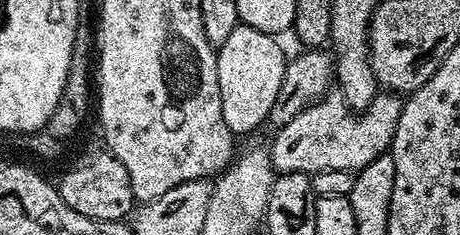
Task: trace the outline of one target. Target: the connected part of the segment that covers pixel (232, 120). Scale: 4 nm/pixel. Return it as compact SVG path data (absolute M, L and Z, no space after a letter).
M238 25L231 37L216 48L223 121L227 121L227 129L231 129L234 136L241 137L255 130L260 123L264 124L271 113L271 105L275 105L275 97L279 97L287 54L277 42L274 36L259 29Z

